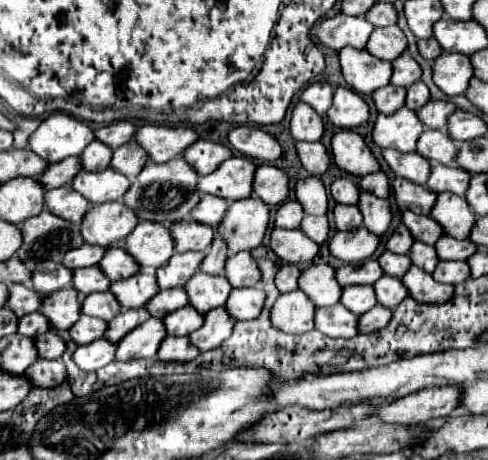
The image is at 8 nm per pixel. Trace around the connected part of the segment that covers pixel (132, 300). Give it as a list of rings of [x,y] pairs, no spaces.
[[[138,272],[132,278],[114,282],[114,286],[110,286],[110,292],[118,298],[122,308],[142,308],[160,292],[160,286],[156,274]]]

